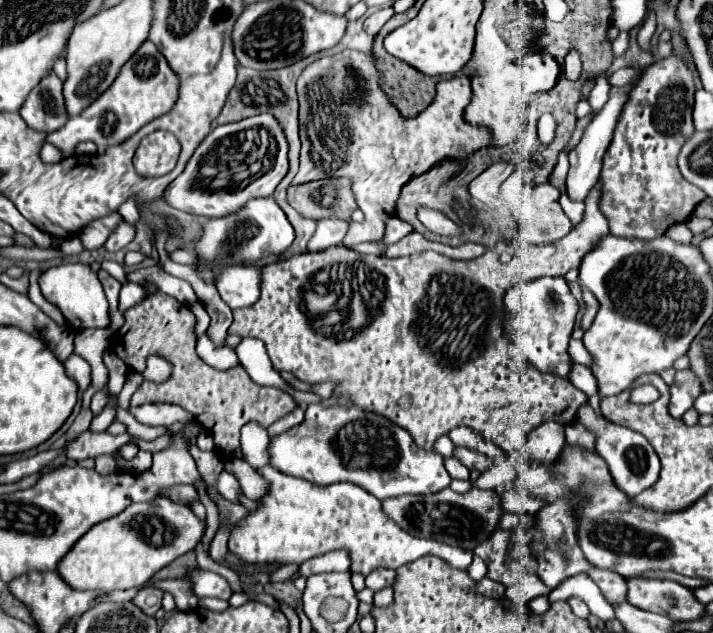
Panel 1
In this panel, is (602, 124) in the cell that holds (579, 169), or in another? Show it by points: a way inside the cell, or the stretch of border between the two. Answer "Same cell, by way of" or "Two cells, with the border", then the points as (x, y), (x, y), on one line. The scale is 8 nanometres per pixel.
Same cell, by way of (591, 148)

